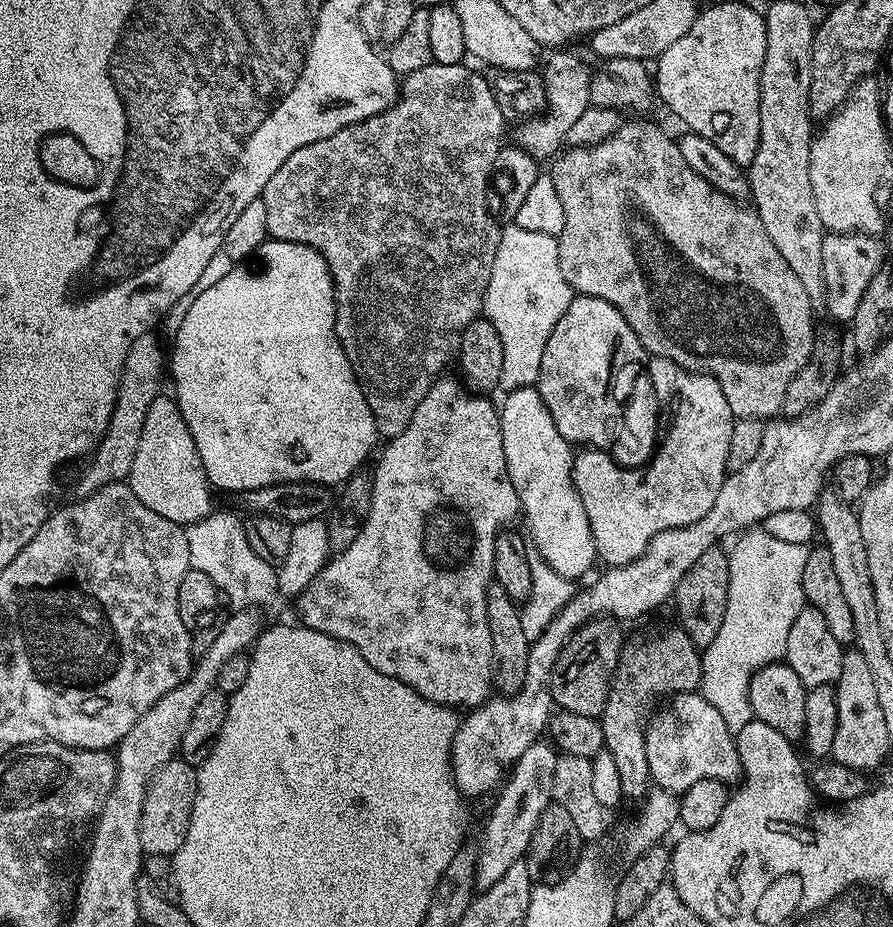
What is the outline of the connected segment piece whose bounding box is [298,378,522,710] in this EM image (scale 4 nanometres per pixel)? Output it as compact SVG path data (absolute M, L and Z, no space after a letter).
M459 379L435 380L422 402L414 410L410 418L410 426L402 430L402 434L391 437L380 456L376 468L372 472L372 501L370 514L366 522L360 525L358 538L350 542L346 550L335 553L312 580L312 587L301 592L298 597L300 616L303 627L313 628L322 634L330 634L330 638L338 638L358 650L374 670L410 686L421 698L431 704L443 704L453 710L473 710L489 699L493 691L492 683L492 647L490 646L490 626L486 622L486 602L488 601L488 585L493 583L492 567L494 566L494 546L501 532L515 516L521 515L520 499L514 490L514 482L510 482L510 474L506 470L506 450L502 450L502 430L500 429L500 413L495 403L488 401L484 394L473 394L466 390Z

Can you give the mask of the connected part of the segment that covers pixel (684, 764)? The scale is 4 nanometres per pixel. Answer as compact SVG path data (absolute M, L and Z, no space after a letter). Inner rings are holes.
M699 691L673 695L670 702L672 702L672 712L666 713L664 720L649 719L645 728L646 760L649 762L651 783L667 792L682 794L690 790L694 782L702 782L702 778L714 778L725 782L739 781L742 773L736 749L736 737L726 726L722 714L718 714L718 710L714 710L714 706L710 706L708 699L701 696Z

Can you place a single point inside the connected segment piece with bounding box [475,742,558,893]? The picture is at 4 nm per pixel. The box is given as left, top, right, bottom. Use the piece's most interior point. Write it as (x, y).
(527, 791)

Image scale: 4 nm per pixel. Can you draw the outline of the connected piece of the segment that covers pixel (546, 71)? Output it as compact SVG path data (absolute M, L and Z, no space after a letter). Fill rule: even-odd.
M556 50L548 61L545 59L542 64L542 75L544 78L544 102L546 107L539 114L527 117L515 125L516 140L515 147L522 149L526 154L530 154L537 162L544 160L551 161L565 147L564 139L570 130L570 126L574 126L574 122L578 122L578 118L582 118L582 114L592 104L590 94L590 82L592 81L593 69L587 68L574 53L568 52L572 50Z

